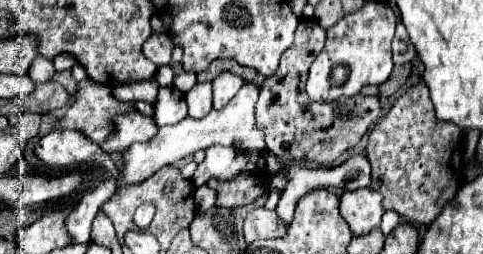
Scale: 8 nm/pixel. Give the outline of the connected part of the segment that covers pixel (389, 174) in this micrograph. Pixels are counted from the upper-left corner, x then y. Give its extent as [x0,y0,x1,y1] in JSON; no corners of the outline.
[367,81,465,225]

